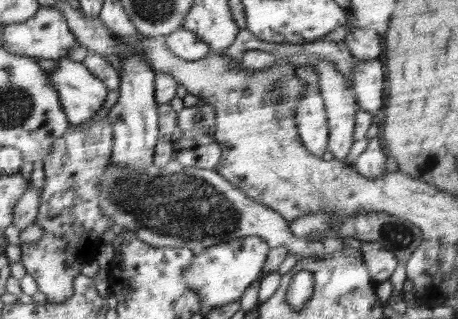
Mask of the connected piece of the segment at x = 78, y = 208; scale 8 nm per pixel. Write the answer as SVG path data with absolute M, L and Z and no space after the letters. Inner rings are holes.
M104 118L85 129L71 126L52 145L51 153L43 158L45 180L34 225L40 226L44 232L38 241L22 243L19 247L22 253L22 266L34 277L47 302L64 302L73 295L75 278L79 276L82 266L86 262L94 262L102 246L102 242L92 240L100 240L106 231L114 229L111 218L103 213L99 205L99 182L104 176L104 169L111 162L113 148L114 127Z

